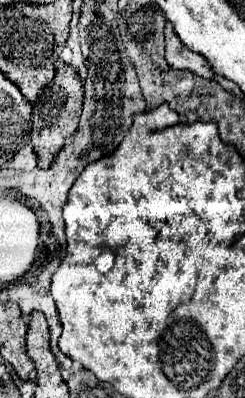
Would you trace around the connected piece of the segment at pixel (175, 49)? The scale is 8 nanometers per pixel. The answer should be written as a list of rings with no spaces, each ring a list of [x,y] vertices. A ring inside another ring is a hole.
[[[168,27],[164,31],[166,35],[166,61],[172,69],[188,69],[200,77],[206,77],[206,79],[214,79],[218,83],[224,81],[224,77],[216,75],[212,71],[212,67],[208,65],[208,61],[204,61],[204,57],[200,57],[200,53],[194,53],[190,51],[178,37],[176,33],[172,31],[172,27]]]

